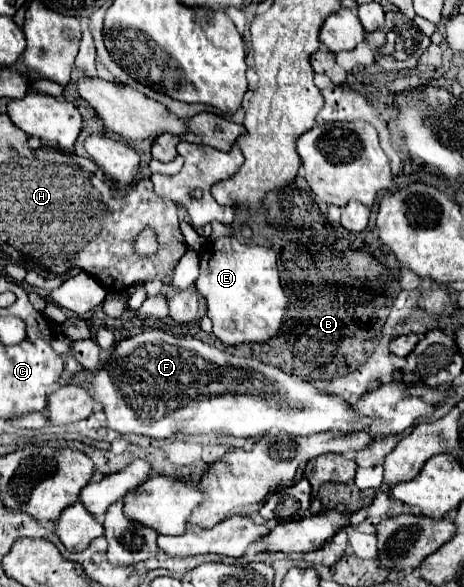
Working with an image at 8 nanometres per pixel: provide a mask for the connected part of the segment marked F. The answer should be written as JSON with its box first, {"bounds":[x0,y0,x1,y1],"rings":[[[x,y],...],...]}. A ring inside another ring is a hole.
{"bounds":[90,329,370,439],"rings":[[[152,329],[152,331],[144,331],[140,335],[134,335],[134,337],[118,341],[116,347],[114,347],[112,357],[96,371],[96,375],[92,379],[90,393],[92,393],[94,401],[102,405],[106,421],[108,421],[108,427],[112,431],[118,431],[118,433],[138,433],[138,435],[148,435],[148,437],[154,437],[154,439],[166,439],[166,437],[170,437],[174,433],[208,433],[208,431],[226,431],[228,435],[234,435],[234,437],[260,437],[260,435],[268,433],[272,427],[276,427],[280,431],[286,431],[290,435],[310,435],[310,433],[318,433],[318,431],[356,433],[356,431],[364,431],[364,429],[370,427],[370,421],[358,417],[352,411],[350,403],[346,403],[342,397],[326,393],[326,391],[320,391],[310,381],[304,381],[298,375],[286,375],[282,369],[278,369],[274,365],[264,365],[258,359],[246,359],[246,357],[228,355],[228,353],[218,351],[216,347],[210,347],[210,345],[198,341],[198,339],[192,339],[192,337],[176,337],[174,343],[160,343],[156,337],[158,337],[156,329]]]}

